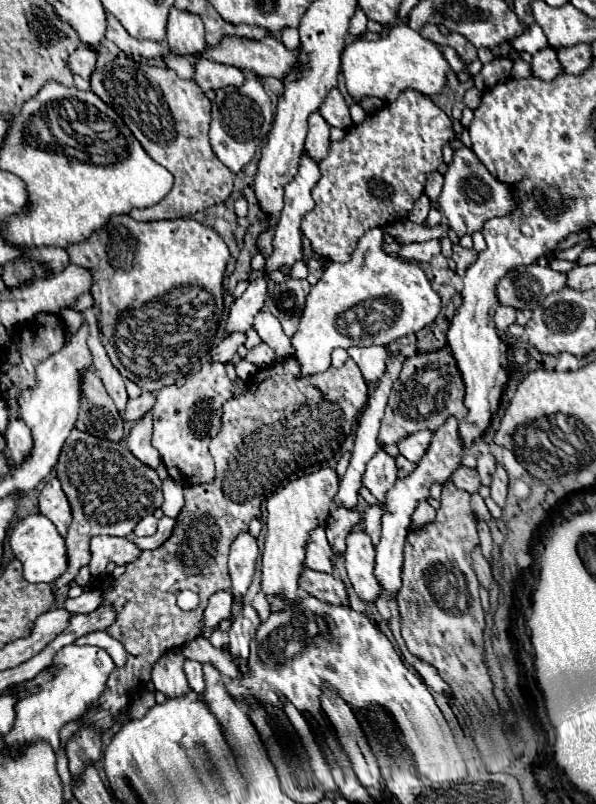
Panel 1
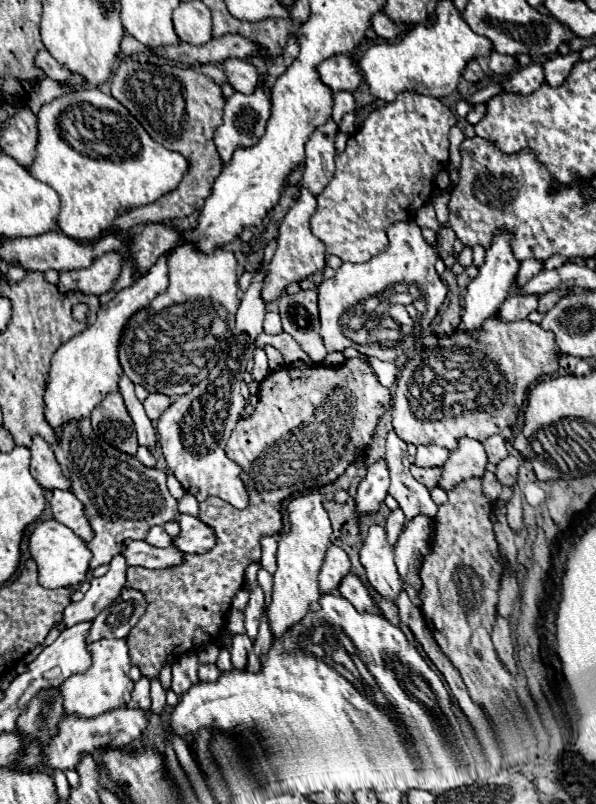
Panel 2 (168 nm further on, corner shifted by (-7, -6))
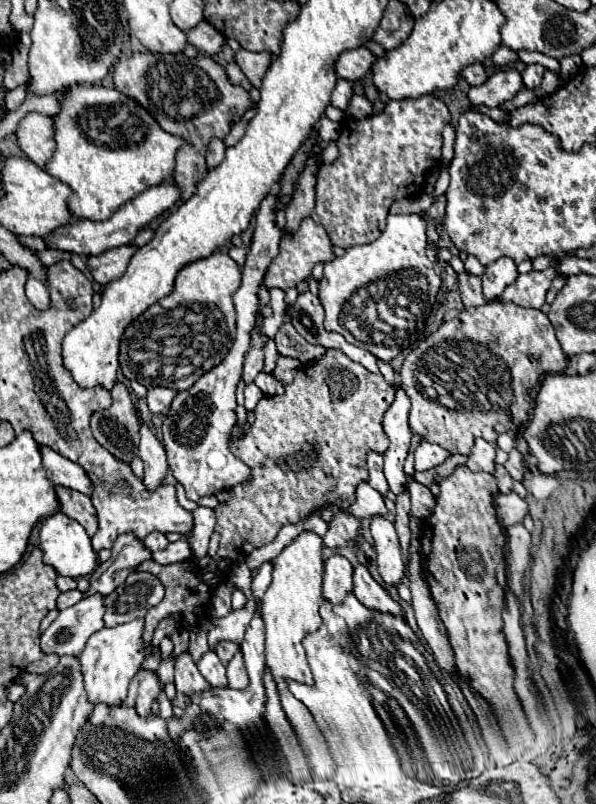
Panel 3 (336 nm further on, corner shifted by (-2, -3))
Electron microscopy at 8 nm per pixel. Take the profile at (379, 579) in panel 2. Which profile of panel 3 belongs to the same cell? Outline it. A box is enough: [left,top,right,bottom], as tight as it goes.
[371,517,405,585]

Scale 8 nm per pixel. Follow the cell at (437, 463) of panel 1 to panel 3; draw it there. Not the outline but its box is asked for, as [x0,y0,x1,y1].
[467,439,495,473]

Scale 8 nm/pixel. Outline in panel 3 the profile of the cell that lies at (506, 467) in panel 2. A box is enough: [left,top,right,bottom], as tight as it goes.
[505,449,525,481]

